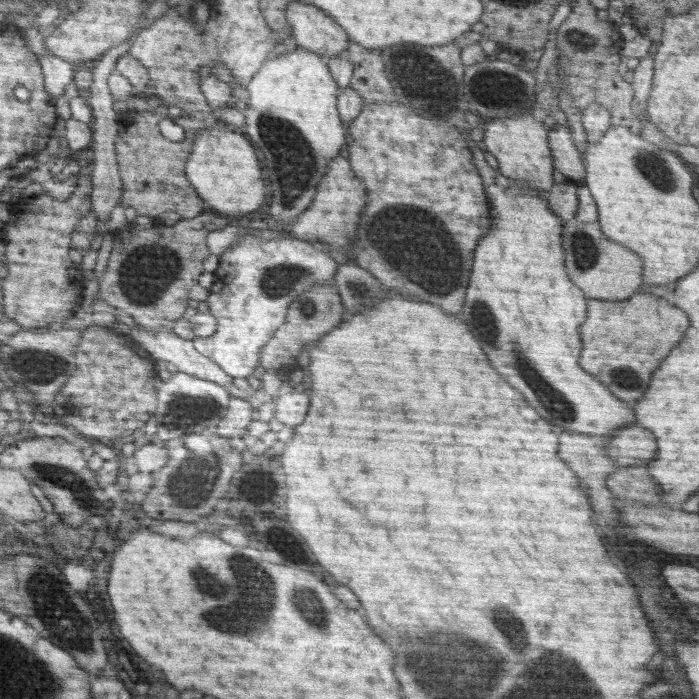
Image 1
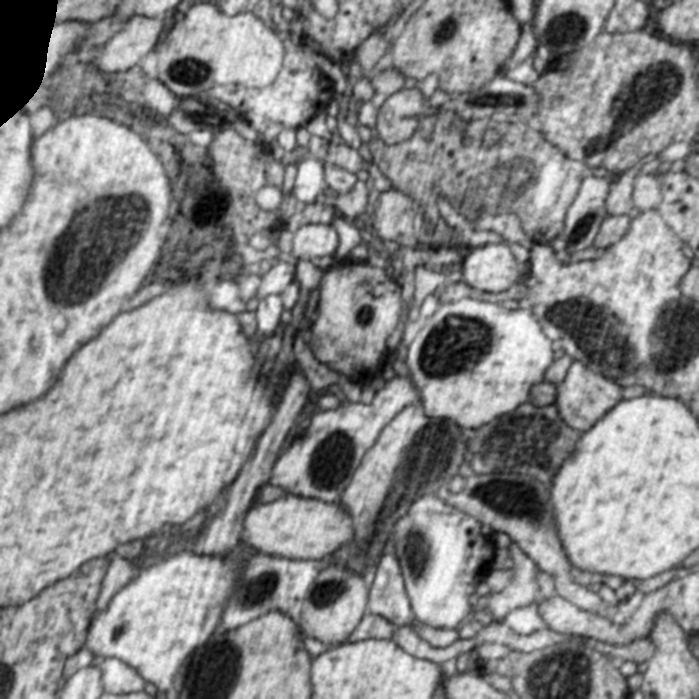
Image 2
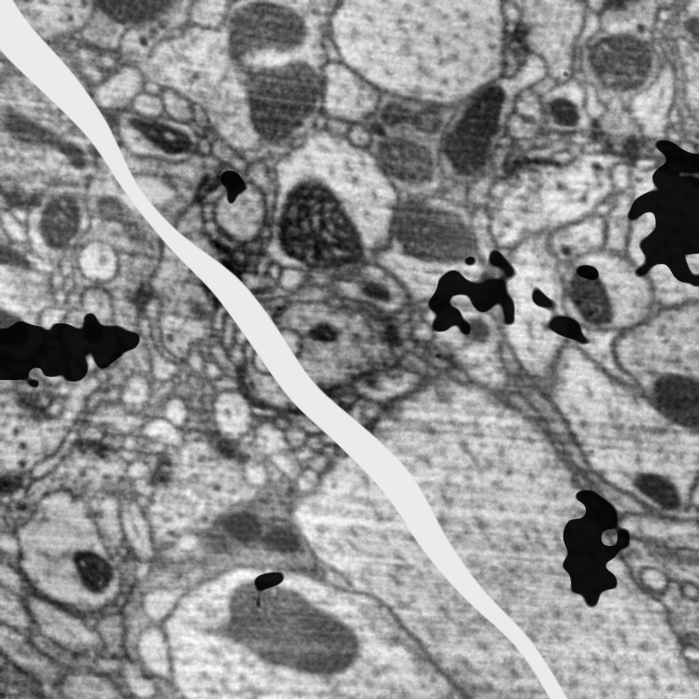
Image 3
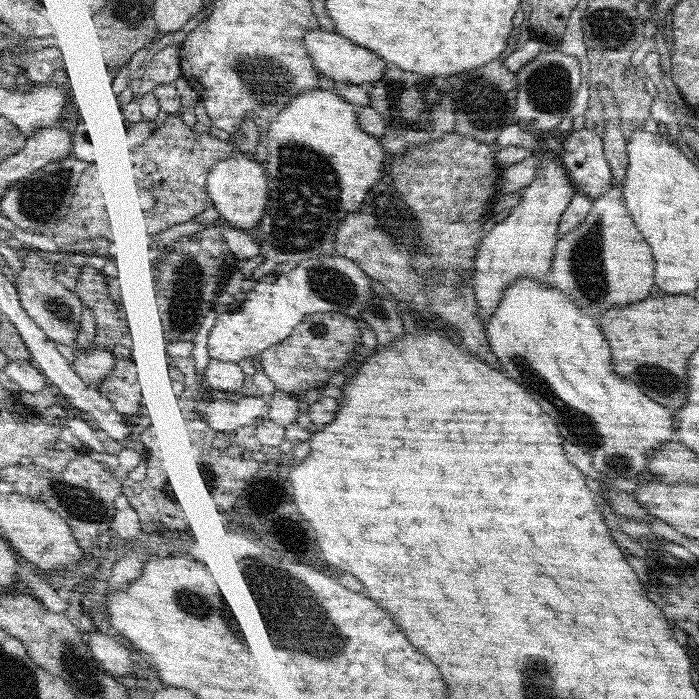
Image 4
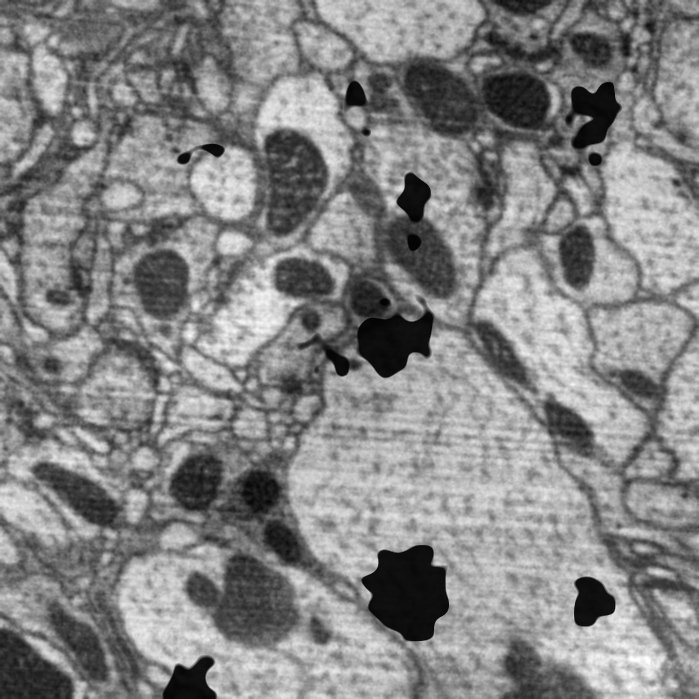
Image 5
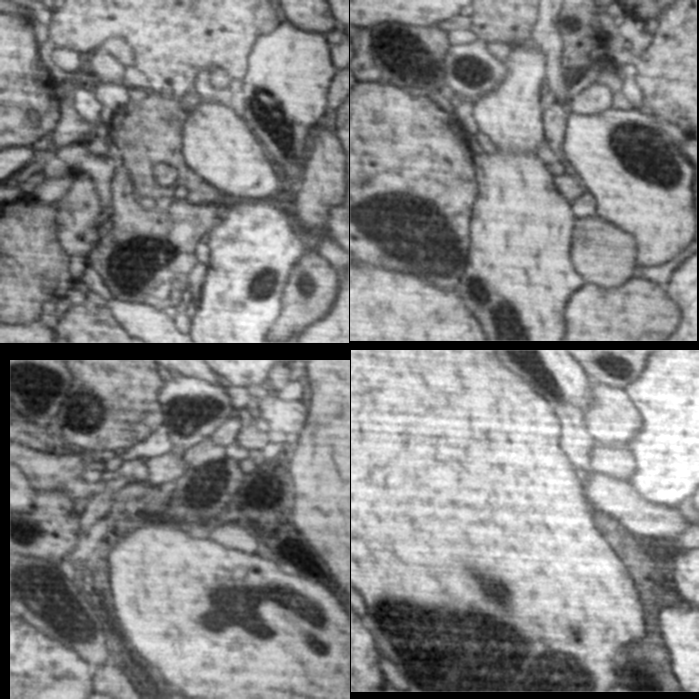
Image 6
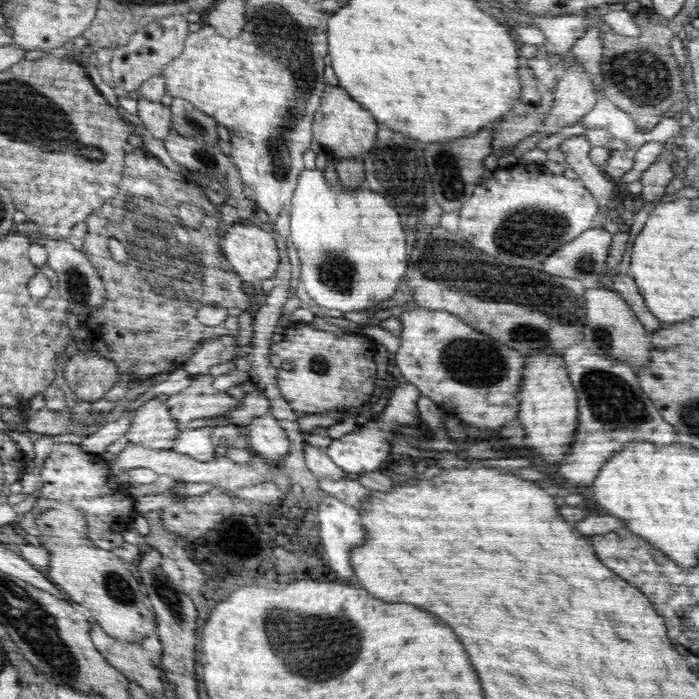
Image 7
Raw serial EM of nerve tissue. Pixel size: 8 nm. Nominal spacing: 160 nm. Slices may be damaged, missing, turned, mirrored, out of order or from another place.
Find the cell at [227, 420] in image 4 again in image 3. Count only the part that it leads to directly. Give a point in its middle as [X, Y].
[270, 440]

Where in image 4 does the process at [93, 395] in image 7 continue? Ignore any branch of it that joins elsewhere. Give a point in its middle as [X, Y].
[58, 312]

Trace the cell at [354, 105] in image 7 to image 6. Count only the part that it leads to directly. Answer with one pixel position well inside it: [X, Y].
[306, 6]

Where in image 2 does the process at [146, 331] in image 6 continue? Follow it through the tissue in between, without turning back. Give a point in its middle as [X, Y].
[308, 241]

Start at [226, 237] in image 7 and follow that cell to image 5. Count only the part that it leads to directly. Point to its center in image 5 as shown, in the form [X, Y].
[225, 179]

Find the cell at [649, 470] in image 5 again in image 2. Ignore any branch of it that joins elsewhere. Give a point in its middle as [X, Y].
[117, 677]

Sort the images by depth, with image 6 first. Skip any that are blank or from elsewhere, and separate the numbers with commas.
6, 1, 5, 4, 3, 2, 7

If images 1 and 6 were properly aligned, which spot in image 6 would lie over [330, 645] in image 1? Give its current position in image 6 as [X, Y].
[339, 655]

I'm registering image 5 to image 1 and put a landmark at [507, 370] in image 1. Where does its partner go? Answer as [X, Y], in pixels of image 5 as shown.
[507, 370]

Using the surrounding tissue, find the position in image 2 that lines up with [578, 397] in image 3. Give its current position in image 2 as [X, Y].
[253, 551]

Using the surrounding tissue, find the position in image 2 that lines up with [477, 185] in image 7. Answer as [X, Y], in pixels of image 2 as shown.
[475, 515]

